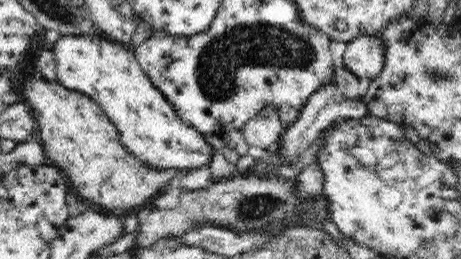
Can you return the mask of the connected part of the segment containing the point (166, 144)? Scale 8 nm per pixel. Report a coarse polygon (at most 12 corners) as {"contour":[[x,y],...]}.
{"contour":[[66,36],[57,80],[100,104],[126,153],[210,168],[216,147],[130,47]]}

